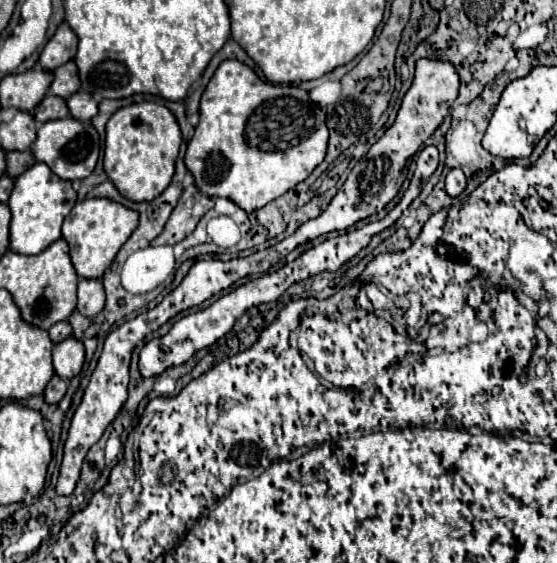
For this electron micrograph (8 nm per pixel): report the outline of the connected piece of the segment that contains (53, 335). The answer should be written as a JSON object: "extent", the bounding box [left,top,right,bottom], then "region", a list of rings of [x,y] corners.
{"extent":[48,322,70,344],"region":[[[58,322],[58,324],[54,324],[54,328],[48,330],[48,336],[50,336],[50,340],[52,340],[54,344],[66,340],[66,338],[70,336],[70,324],[68,324],[68,322]]]}

